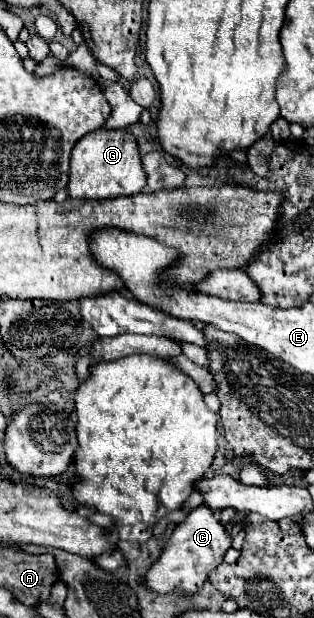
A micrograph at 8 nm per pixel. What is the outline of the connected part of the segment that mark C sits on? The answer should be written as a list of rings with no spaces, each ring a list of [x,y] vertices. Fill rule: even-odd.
[[[201,504],[181,524],[177,524],[161,558],[153,562],[153,566],[145,574],[145,586],[161,594],[171,592],[173,588],[195,592],[205,584],[209,572],[223,562],[223,556],[229,548],[231,548],[231,536],[225,532],[223,524],[215,518],[213,510]]]

